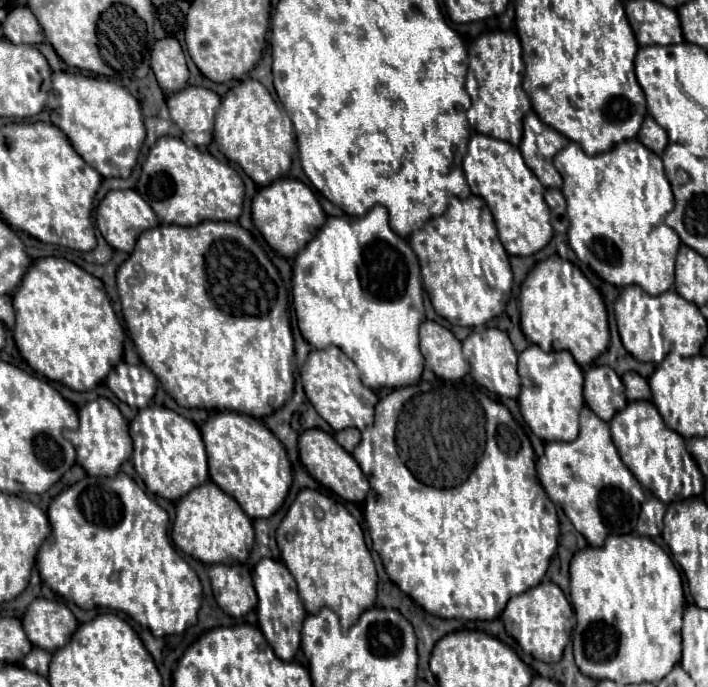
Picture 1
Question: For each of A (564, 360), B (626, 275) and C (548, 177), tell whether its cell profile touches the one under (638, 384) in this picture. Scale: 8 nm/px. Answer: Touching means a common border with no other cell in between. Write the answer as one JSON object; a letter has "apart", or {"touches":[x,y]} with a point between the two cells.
{"A":"apart","B":"apart","C":"apart"}

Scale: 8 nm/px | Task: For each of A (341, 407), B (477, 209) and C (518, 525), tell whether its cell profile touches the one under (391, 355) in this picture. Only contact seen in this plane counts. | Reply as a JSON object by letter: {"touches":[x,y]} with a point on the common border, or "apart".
{"A":{"touches":[351,360]},"B":{"touches":[418,263]},"C":{"touches":[404,385]}}

